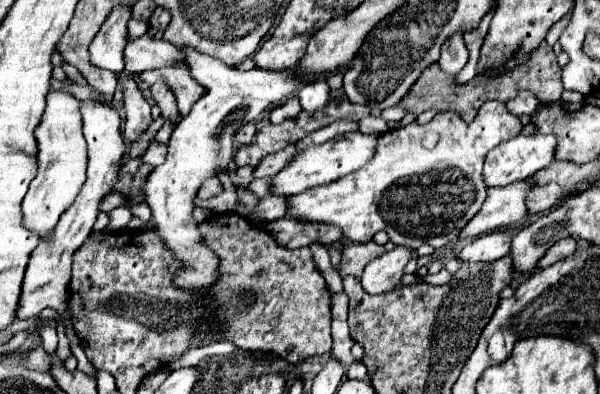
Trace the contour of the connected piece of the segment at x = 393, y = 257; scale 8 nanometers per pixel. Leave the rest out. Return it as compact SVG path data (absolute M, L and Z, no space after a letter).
M399 245L393 251L387 251L381 257L369 261L361 275L363 289L371 295L379 295L401 287L403 269L413 255L413 249L403 249L403 245Z

